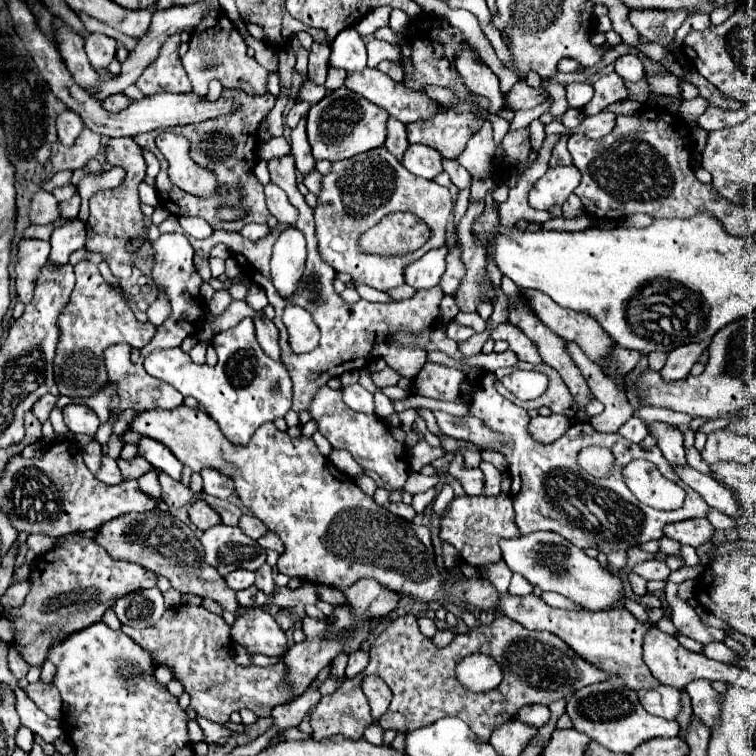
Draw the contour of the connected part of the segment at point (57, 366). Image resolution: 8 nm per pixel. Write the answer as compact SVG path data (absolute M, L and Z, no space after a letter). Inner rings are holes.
M78 262L74 266L74 272L76 286L72 298L58 318L60 342L54 358L54 378L62 396L82 400L94 396L108 384L108 372L104 366L104 350L108 346L126 342L132 348L142 348L150 342L156 328L152 324L142 324L136 320L124 294L120 294L102 278L94 262ZM64 360L70 360L70 364L62 366Z

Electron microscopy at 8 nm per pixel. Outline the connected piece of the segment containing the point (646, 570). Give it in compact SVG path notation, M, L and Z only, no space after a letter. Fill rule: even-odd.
M648 560L648 562L638 562L632 572L642 576L644 580L666 580L670 570L664 560Z

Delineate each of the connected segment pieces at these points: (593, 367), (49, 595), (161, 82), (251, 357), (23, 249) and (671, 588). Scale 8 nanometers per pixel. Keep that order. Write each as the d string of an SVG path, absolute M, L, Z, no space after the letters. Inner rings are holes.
M566 342L566 344L568 344L566 352L584 374L592 394L596 396L596 400L604 404L604 412L590 418L590 424L600 432L618 432L620 426L632 416L632 406L628 404L626 394L618 390L618 386L612 384L610 378L606 378L606 374L600 370L596 362L590 362L586 358L586 354L580 350L576 342Z
M68 536L68 542L34 558L32 562L32 588L22 608L4 610L6 616L24 618L16 624L14 644L24 654L30 666L42 666L52 642L62 640L66 634L82 630L100 622L102 614L128 592L154 588L158 576L134 562L114 560L104 548L96 546L90 538Z
M172 34L162 44L158 58L138 78L136 86L146 96L152 96L156 92L190 92L192 90L178 56L178 46L180 46L180 34Z
M244 318L234 328L216 334L212 342L218 354L218 364L214 368L194 364L180 348L152 352L144 360L144 368L148 374L172 384L182 396L194 396L200 408L216 420L228 442L246 446L262 424L282 418L291 409L292 382L286 366L274 362L260 350L252 318Z
M22 238L18 246L18 264L14 268L14 278L16 278L16 292L24 304L28 304L34 296L34 284L42 266L48 262L48 254L50 254L50 242Z
M672 582L666 584L666 596L668 596L668 604L672 608L672 622L684 636L690 636L702 644L724 642L726 632L718 630L718 628L704 626L700 622L696 610L688 602L678 598L678 586L676 584L672 584Z

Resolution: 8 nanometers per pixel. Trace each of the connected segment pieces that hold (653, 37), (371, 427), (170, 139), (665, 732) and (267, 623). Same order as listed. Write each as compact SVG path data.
M632 10L628 14L630 24L646 42L668 46L674 40L676 30L682 26L686 14L664 14L662 10Z
M322 386L310 406L312 418L318 422L318 430L328 438L332 448L348 450L364 470L374 470L386 484L402 490L408 480L408 452L406 446L396 442L388 432L388 424L374 414L360 414L350 410L342 400L342 390Z
M160 132L156 136L158 150L168 160L168 176L184 192L198 198L212 196L216 188L216 174L190 158L190 140L174 132Z
M612 680L596 682L582 690L576 690L566 704L566 714L570 716L578 732L586 734L590 740L602 744L610 752L624 752L624 754L630 754L644 740L672 738L672 736L678 736L678 730L680 730L676 720L664 720L648 714L640 706L634 690L622 688L618 686L618 682L612 682Z
M244 610L230 630L232 640L244 646L250 654L284 658L288 652L288 636L278 622L264 610Z

